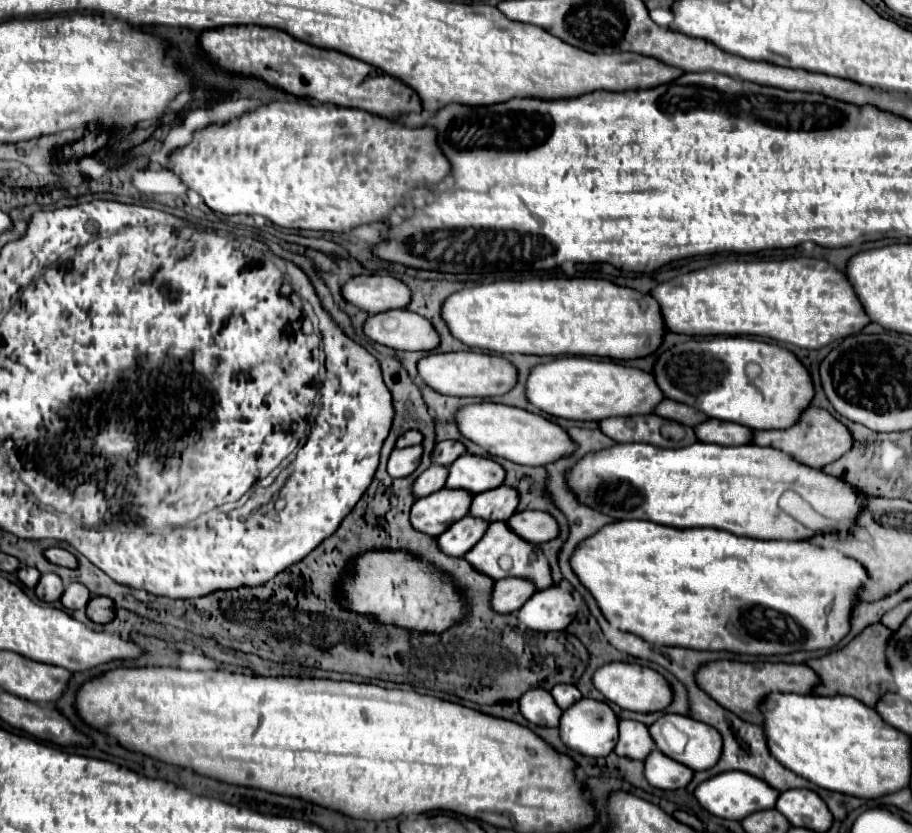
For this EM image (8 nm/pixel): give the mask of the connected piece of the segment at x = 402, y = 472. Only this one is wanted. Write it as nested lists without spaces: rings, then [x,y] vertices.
[[[412,445],[408,449],[394,449],[388,459],[390,477],[408,477],[416,471],[422,459],[422,445]]]

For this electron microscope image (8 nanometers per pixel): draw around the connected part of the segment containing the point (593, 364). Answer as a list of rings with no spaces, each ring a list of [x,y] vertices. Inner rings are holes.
[[[556,357],[532,369],[526,383],[526,397],[550,415],[574,421],[598,421],[604,417],[654,413],[666,395],[656,387],[652,375],[642,369],[590,357]]]

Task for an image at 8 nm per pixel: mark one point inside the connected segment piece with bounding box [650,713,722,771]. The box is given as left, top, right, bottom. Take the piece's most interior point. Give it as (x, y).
(703, 750)

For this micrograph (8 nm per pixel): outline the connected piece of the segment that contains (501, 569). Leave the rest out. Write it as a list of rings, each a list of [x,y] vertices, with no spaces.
[[[506,521],[490,523],[484,537],[464,555],[464,559],[476,571],[492,577],[494,581],[500,581],[504,577],[524,577],[524,579],[532,579],[538,589],[546,589],[554,583],[552,573],[550,573],[550,565],[548,565],[546,555],[542,553],[542,549],[540,547],[534,549],[534,543],[528,543],[526,539],[520,539],[520,535],[512,535],[512,531],[508,531]]]

